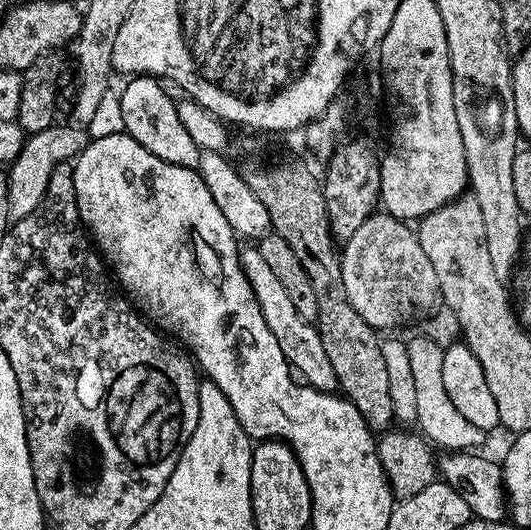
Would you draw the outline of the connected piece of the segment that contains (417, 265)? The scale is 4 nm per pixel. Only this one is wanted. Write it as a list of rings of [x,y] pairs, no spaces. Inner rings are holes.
[[[376,213],[341,247],[341,277],[345,277],[349,305],[379,333],[391,333],[394,327],[427,319],[441,307],[437,273],[421,249],[418,234],[407,227],[404,220]]]

